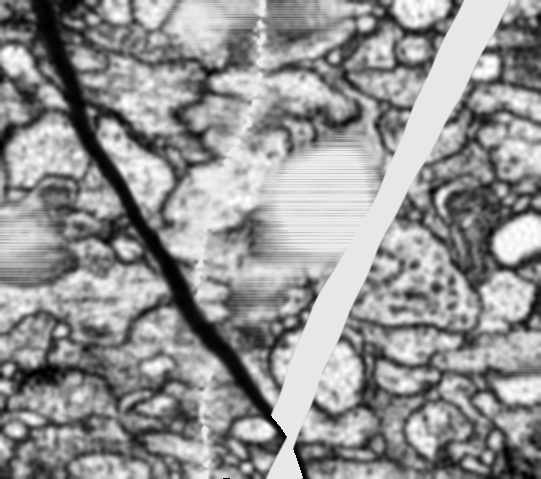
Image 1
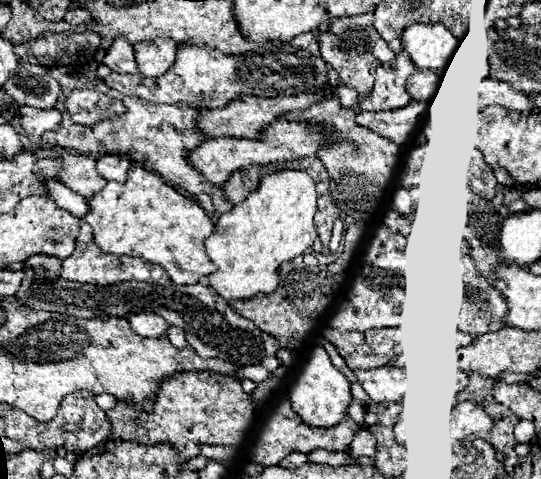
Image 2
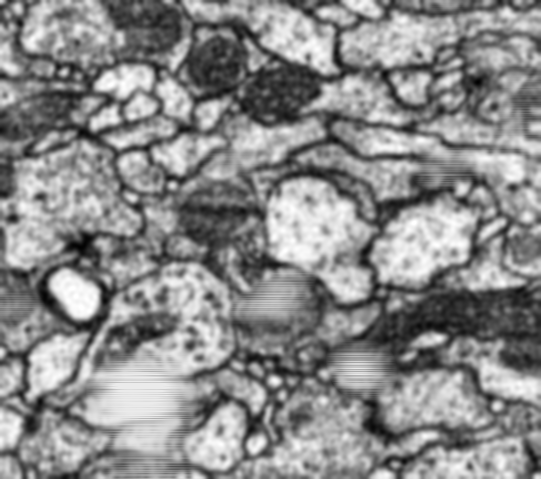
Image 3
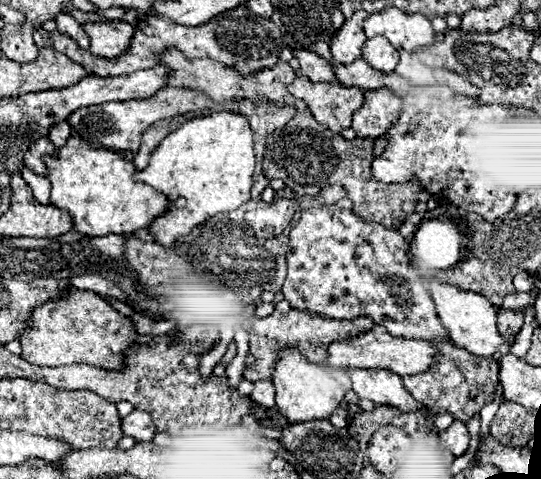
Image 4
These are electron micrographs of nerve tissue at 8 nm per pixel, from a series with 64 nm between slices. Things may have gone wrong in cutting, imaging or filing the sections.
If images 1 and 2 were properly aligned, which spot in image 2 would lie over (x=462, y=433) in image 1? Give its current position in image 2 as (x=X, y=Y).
(x=491, y=429)

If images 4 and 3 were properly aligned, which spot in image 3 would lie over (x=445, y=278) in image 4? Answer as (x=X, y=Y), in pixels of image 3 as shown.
(x=73, y=331)

